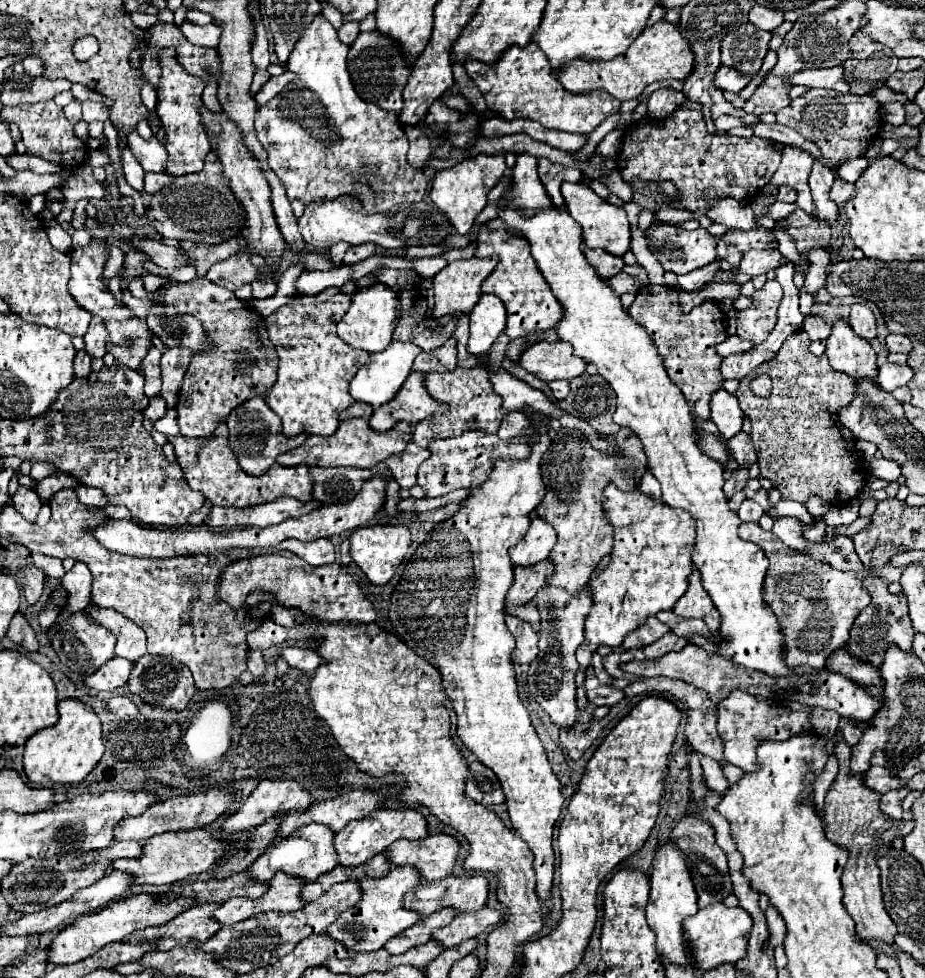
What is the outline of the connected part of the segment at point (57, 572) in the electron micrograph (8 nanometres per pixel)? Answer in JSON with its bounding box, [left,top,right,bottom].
[33,554,65,580]

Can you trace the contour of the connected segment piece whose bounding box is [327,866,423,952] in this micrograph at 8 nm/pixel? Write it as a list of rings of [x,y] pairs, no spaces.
[[[395,866],[383,878],[361,878],[361,904],[341,912],[341,916],[327,928],[327,934],[353,952],[379,950],[389,938],[401,934],[419,920],[417,912],[401,908],[401,900],[407,890],[413,890],[421,882],[423,880],[413,866]]]

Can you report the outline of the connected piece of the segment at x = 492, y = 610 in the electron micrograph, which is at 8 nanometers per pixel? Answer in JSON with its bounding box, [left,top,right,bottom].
[389,406,565,906]

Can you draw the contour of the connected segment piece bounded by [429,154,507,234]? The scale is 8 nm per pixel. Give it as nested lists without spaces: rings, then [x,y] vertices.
[[[477,154],[477,156],[469,158],[469,160],[463,160],[455,168],[439,170],[435,174],[435,178],[433,178],[433,186],[431,186],[429,196],[437,204],[437,208],[441,208],[441,212],[445,212],[449,216],[455,230],[459,234],[467,234],[473,228],[475,218],[485,208],[489,190],[505,176],[505,172],[507,172],[507,164],[505,164],[503,154],[495,154],[495,156]]]

